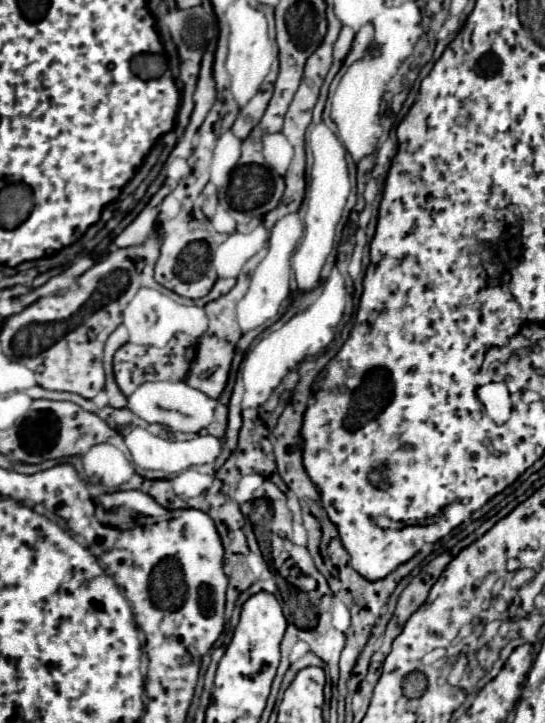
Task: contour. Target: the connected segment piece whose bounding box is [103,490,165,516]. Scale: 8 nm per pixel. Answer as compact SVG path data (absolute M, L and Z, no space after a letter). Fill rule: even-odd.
M139 490L107 494L107 498L103 498L103 506L109 510L115 506L129 506L133 512L143 512L149 516L163 516L165 514L165 510L151 496L147 496Z

